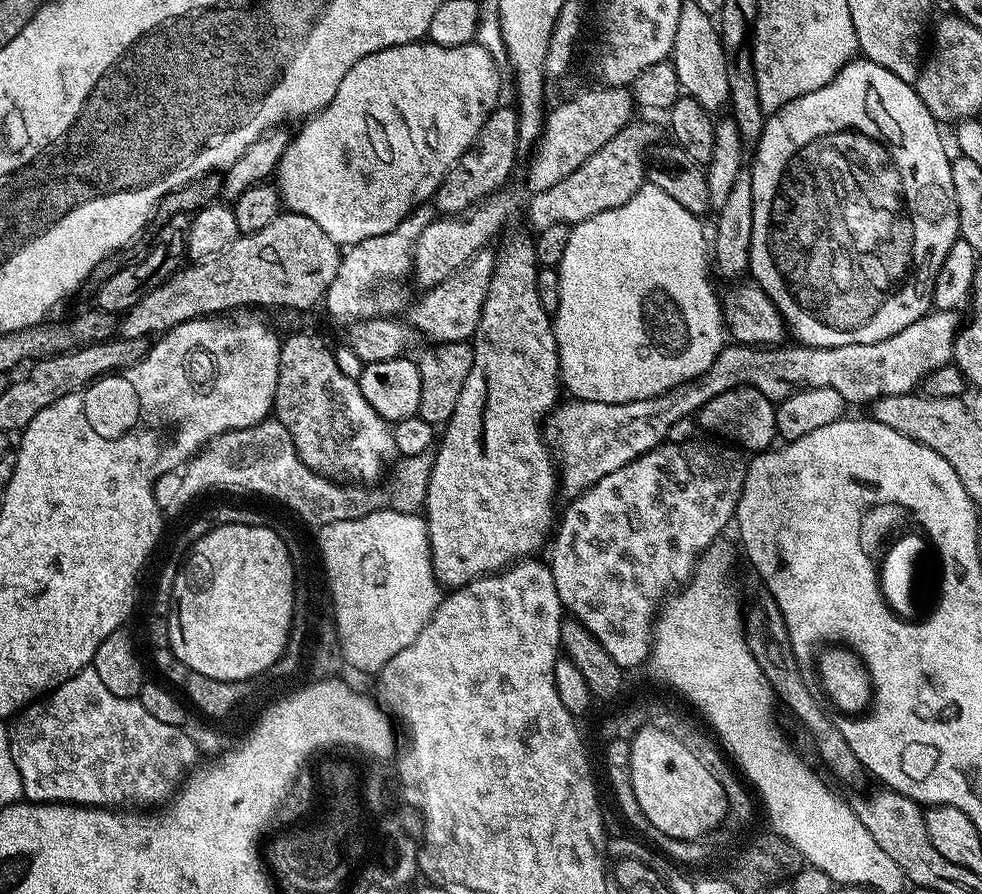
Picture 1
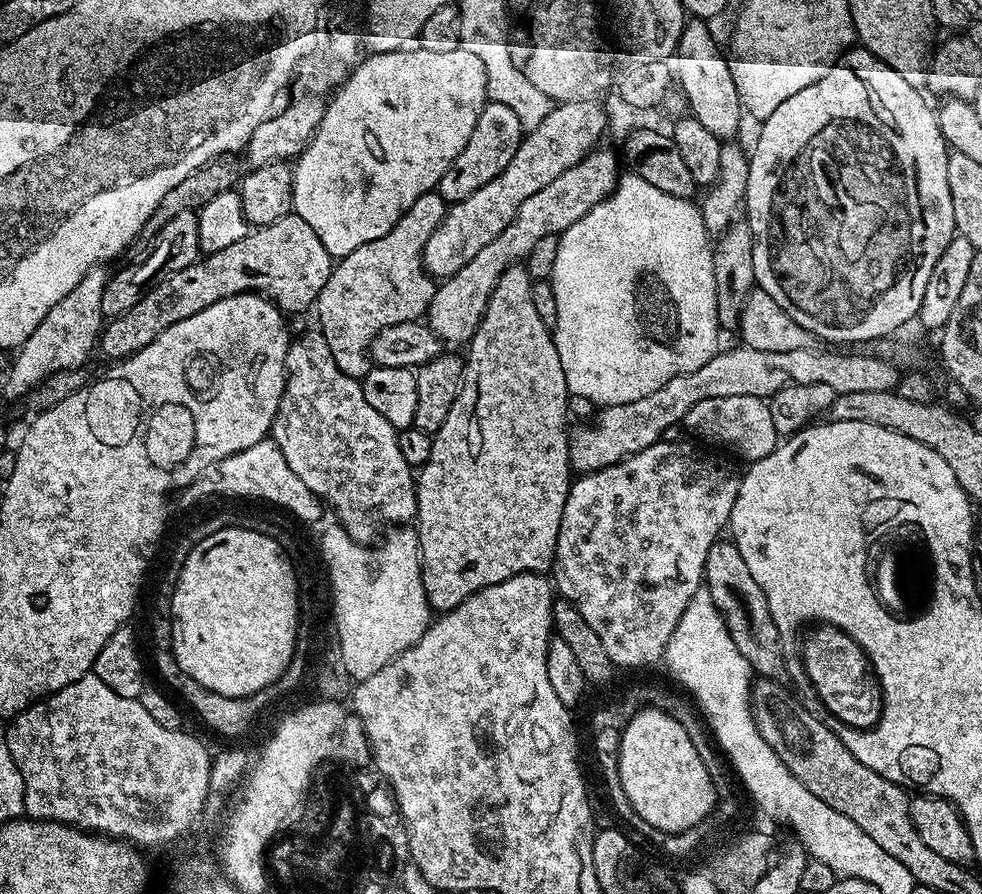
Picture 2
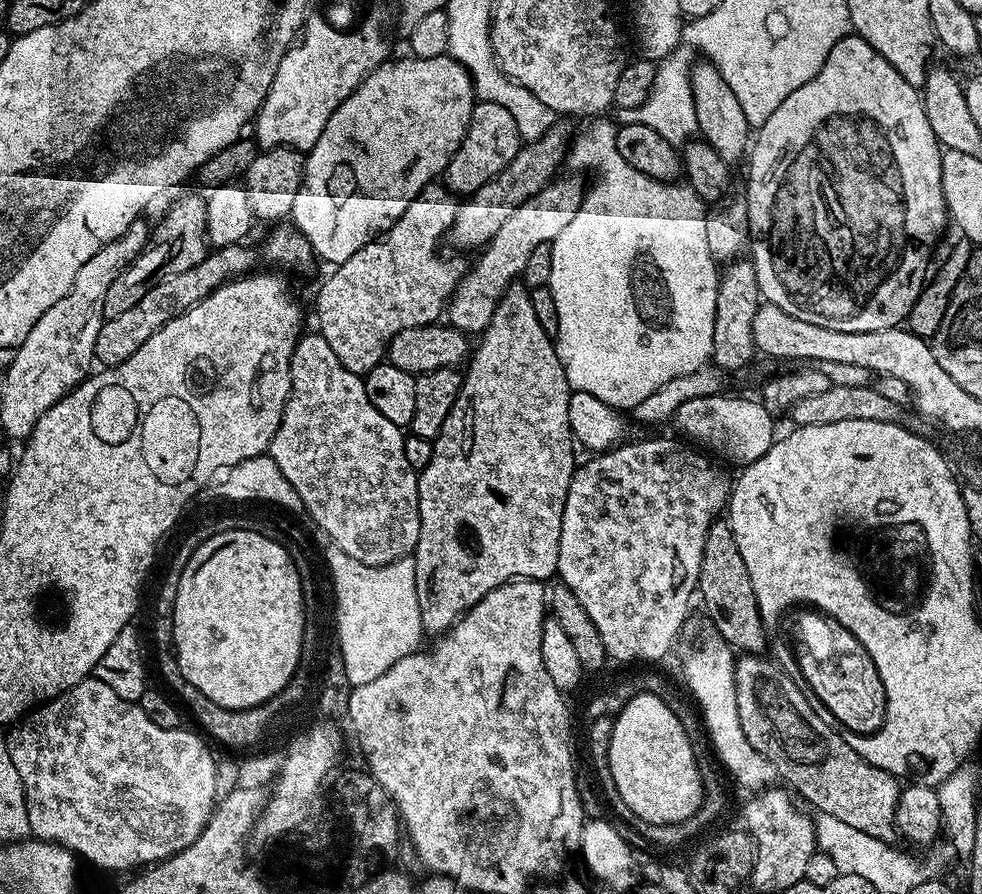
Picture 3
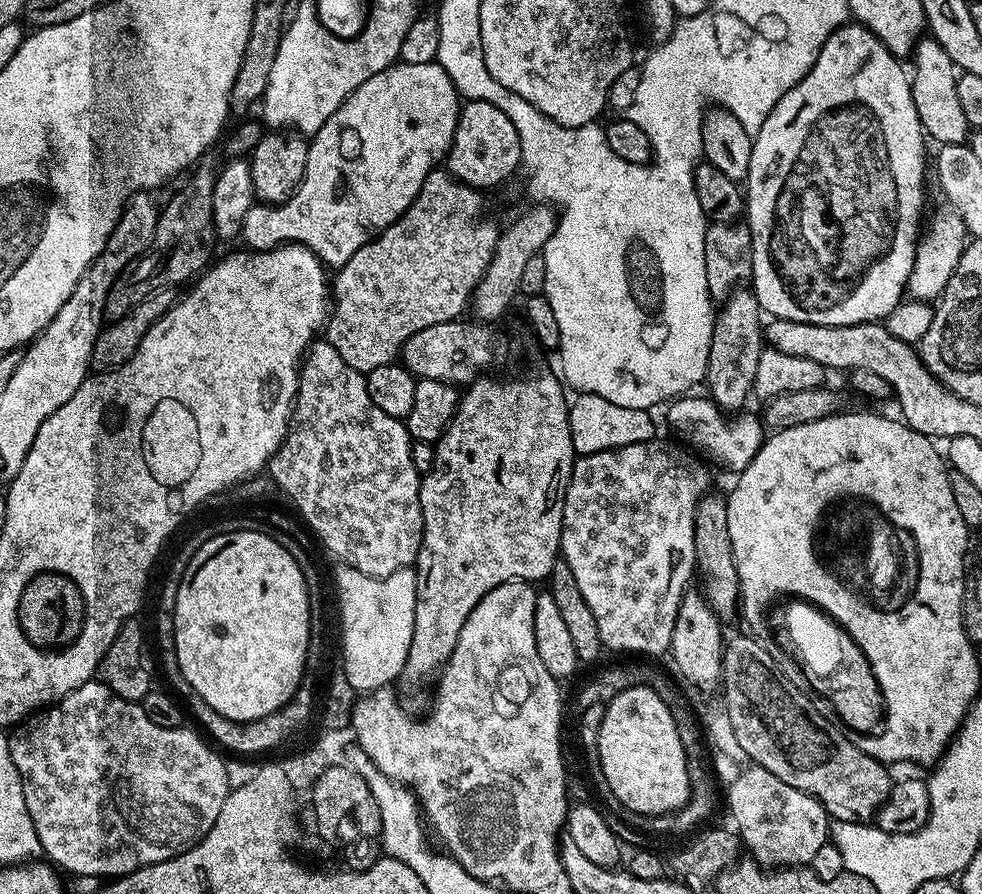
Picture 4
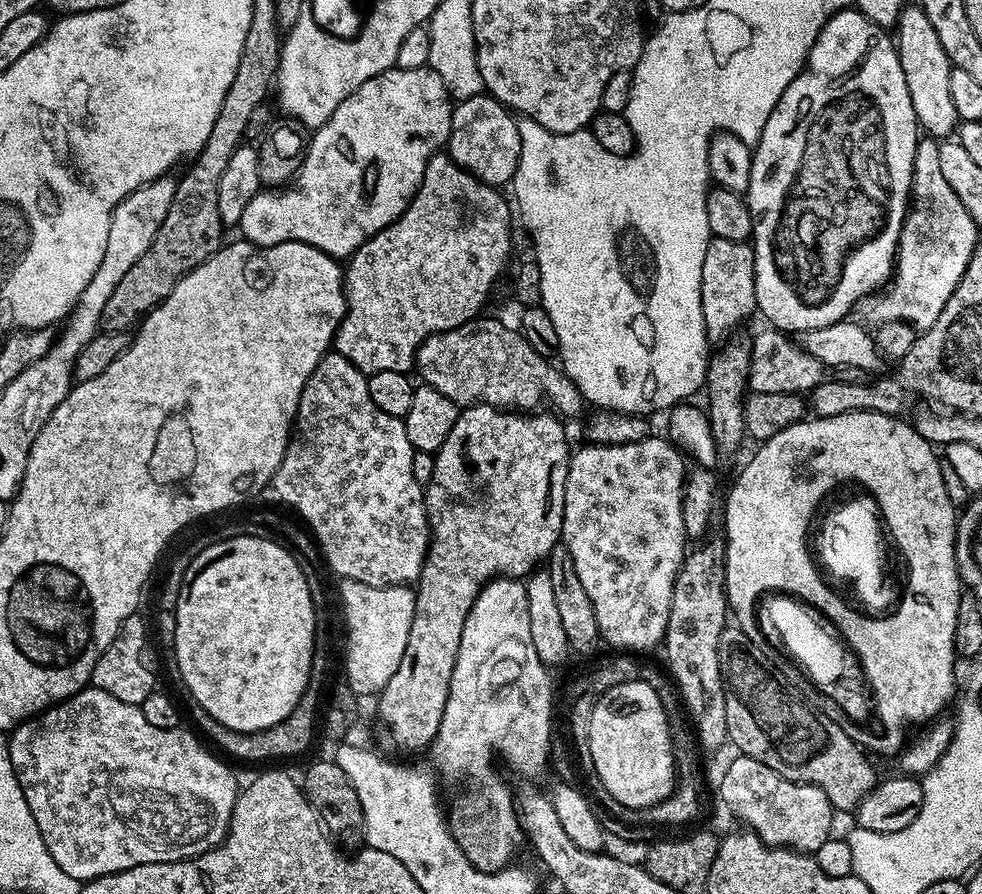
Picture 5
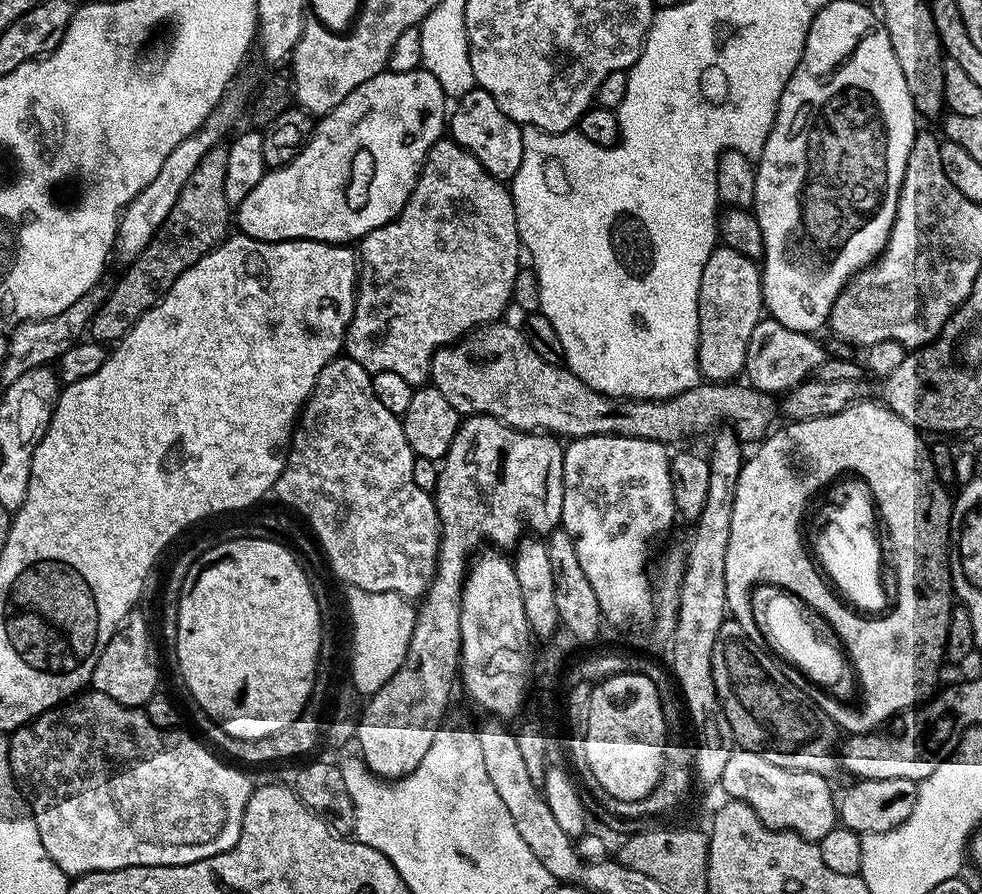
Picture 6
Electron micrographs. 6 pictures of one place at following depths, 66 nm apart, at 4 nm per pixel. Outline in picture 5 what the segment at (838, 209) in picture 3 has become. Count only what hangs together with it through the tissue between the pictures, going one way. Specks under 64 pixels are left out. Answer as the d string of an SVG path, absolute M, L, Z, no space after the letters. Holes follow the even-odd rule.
M852 6L829 16L808 52L808 63L792 79L790 86L786 86L782 98L778 98L778 106L774 106L770 118L766 118L766 130L762 130L762 138L754 146L746 199L752 215L750 243L752 251L756 253L756 307L759 315L764 315L768 319L765 321L781 332L799 334L845 319L865 296L880 291L894 275L900 235L910 207L918 125L914 106L910 102L910 90L906 90L906 74L902 74L902 62L896 53L893 37L888 35L885 29Z

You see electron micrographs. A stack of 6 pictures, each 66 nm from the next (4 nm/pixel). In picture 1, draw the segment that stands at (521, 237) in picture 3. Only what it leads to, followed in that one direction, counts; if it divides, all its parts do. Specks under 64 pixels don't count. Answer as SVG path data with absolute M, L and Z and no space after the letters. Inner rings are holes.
M633 119L602 150L590 154L574 174L566 174L562 182L554 182L550 190L531 193L532 201L528 204L528 220L533 229L539 230L551 224L566 224L575 226L583 220L594 218L594 214L613 212L634 198L636 191L646 183L646 157L649 155L652 143L655 145L661 139L660 128L648 120ZM491 247L478 250L454 274L423 293L420 301L407 309L406 319L421 337L428 342L468 342L476 335L476 327L482 318L482 306L486 302L486 290L490 290L490 278L494 274L496 252Z

